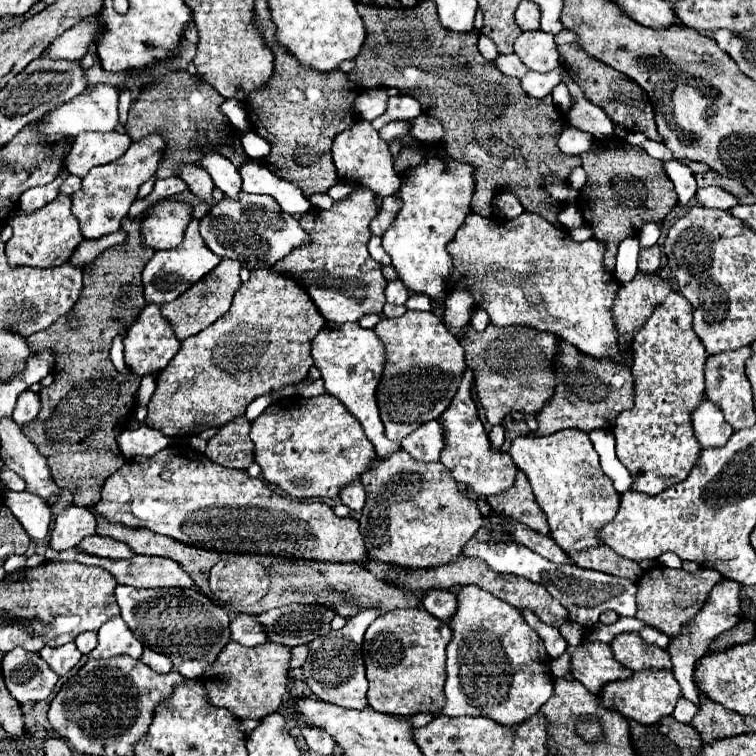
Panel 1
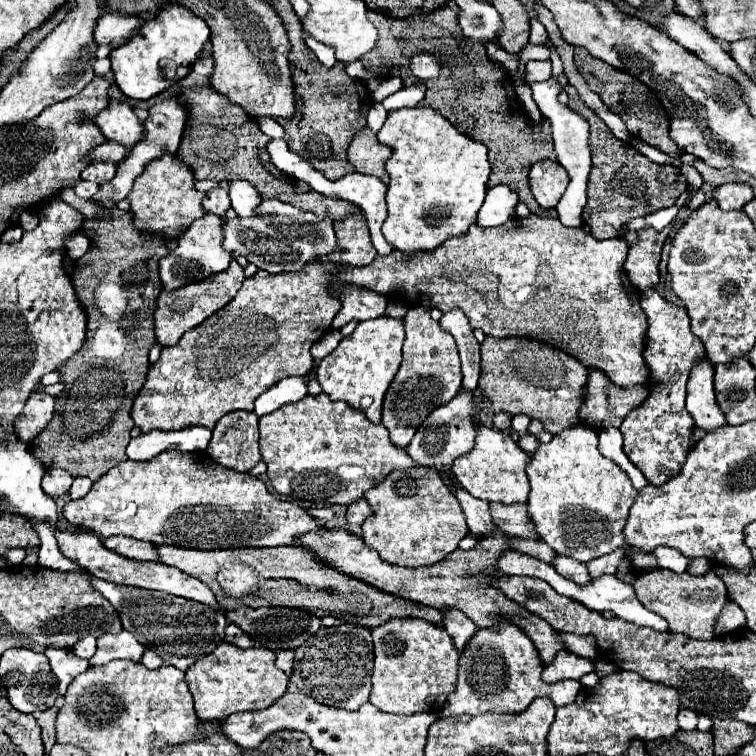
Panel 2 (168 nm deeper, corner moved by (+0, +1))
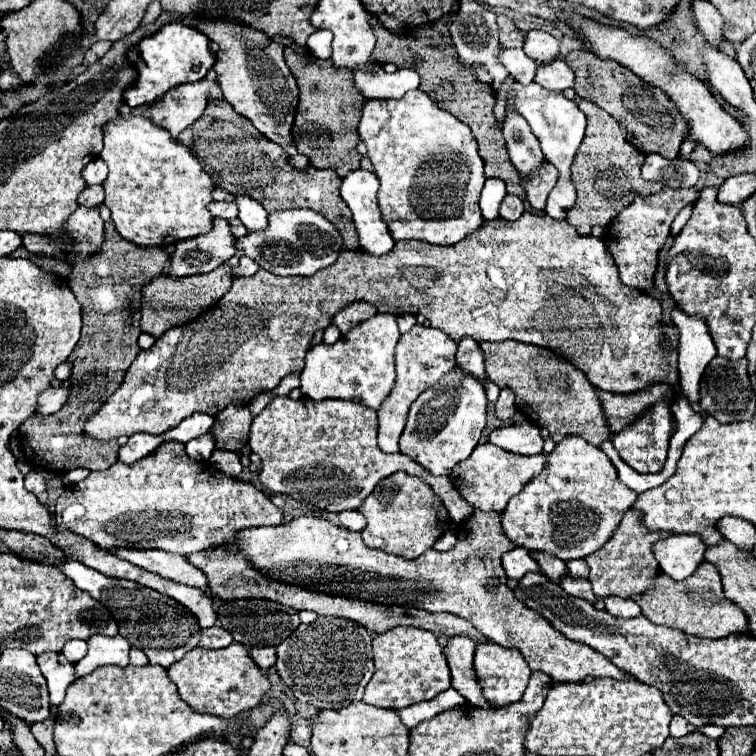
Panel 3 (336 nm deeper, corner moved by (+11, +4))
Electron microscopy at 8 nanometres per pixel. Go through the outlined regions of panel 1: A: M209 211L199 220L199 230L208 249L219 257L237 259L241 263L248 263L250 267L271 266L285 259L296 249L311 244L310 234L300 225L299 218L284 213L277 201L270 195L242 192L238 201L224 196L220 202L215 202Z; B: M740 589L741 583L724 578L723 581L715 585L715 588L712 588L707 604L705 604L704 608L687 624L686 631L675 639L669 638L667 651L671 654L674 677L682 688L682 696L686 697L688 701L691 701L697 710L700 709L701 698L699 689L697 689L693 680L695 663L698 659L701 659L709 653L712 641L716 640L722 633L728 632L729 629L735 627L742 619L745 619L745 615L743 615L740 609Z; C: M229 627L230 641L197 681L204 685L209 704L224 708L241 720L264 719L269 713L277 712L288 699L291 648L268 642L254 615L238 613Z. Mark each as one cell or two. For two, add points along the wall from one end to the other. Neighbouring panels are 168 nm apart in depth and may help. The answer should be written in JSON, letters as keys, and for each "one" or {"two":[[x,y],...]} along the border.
{"A":"one","B":"one","C":{"two":[[230,640],[239,642],[244,646],[256,646],[267,642]]}}

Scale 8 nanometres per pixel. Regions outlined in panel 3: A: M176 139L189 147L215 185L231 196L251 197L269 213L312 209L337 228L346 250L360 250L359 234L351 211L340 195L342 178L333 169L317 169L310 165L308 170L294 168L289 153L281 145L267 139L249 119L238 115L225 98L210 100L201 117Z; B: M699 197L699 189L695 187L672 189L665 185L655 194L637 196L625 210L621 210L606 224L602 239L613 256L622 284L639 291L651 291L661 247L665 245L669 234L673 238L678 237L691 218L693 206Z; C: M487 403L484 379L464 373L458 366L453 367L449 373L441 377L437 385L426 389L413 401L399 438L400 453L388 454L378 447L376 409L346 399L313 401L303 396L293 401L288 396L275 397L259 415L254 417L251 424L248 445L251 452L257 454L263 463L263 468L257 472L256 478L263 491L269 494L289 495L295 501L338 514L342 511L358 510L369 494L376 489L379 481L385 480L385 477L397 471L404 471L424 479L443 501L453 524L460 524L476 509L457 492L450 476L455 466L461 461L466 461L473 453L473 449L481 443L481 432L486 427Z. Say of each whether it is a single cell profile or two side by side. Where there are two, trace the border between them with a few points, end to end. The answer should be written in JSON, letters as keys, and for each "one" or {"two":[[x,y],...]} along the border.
{"A":"one","B":{"two":[[692,206],[685,206],[677,214],[670,224],[670,233]]},"C":{"two":[[400,452],[418,463],[427,472],[433,475],[446,475],[449,477]]}}

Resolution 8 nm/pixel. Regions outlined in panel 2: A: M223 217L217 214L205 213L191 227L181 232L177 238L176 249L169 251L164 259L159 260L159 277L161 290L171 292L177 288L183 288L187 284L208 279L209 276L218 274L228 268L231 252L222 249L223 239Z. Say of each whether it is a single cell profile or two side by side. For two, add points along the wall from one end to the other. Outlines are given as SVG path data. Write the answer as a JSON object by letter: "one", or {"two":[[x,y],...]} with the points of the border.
{"A":"one"}

